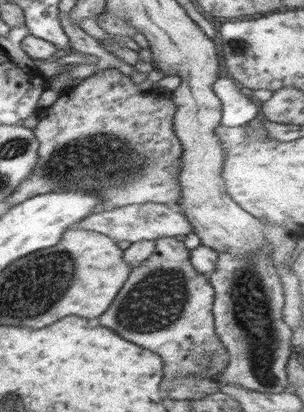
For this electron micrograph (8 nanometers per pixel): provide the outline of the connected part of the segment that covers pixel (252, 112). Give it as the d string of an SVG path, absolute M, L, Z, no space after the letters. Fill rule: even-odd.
M230 76L220 77L212 89L222 102L221 125L243 127L260 116L259 103L238 89L238 83Z

